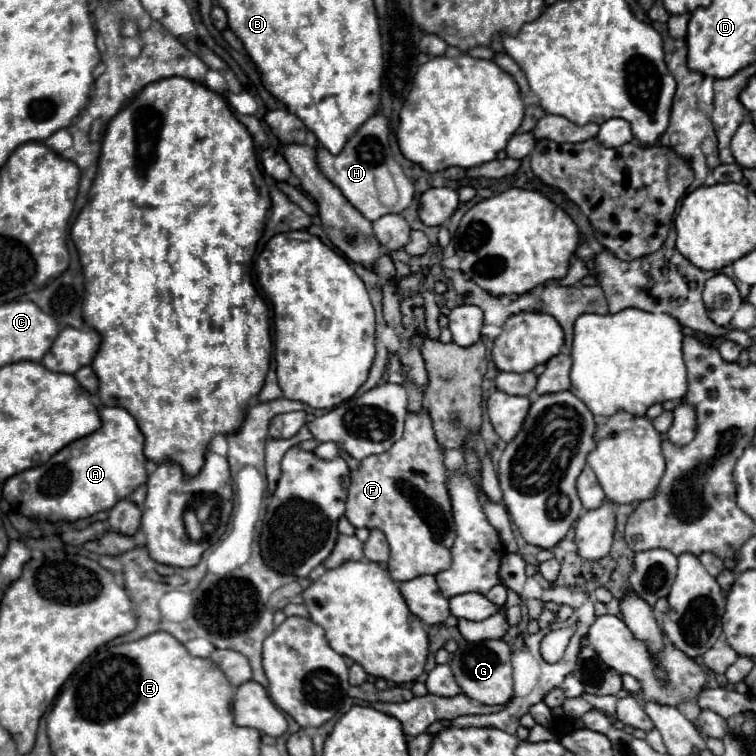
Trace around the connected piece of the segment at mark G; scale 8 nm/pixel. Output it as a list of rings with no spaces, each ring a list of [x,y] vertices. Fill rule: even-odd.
[[[486,640],[478,644],[460,644],[460,648],[454,652],[450,668],[456,676],[458,686],[462,692],[488,706],[496,704],[508,704],[512,698],[512,664],[510,664],[510,646],[504,640]]]

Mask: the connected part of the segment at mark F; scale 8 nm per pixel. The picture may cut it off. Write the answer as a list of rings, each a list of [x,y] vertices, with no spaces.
[[[408,412],[404,436],[380,456],[368,456],[360,462],[360,468],[350,470],[350,486],[346,500],[346,518],[356,528],[380,528],[390,544],[390,560],[388,572],[394,580],[406,582],[424,574],[436,576],[442,570],[448,570],[452,564],[452,544],[456,540],[452,502],[448,494],[450,474],[444,466],[444,448],[438,444],[432,418],[428,412]]]

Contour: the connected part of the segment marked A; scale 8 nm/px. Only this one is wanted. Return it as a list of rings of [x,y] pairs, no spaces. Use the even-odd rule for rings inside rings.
[[[120,406],[100,408],[102,426],[60,452],[46,464],[28,468],[4,484],[4,498],[24,516],[40,520],[80,520],[100,510],[110,510],[116,500],[130,496],[140,484],[146,482],[144,434],[128,410]]]

